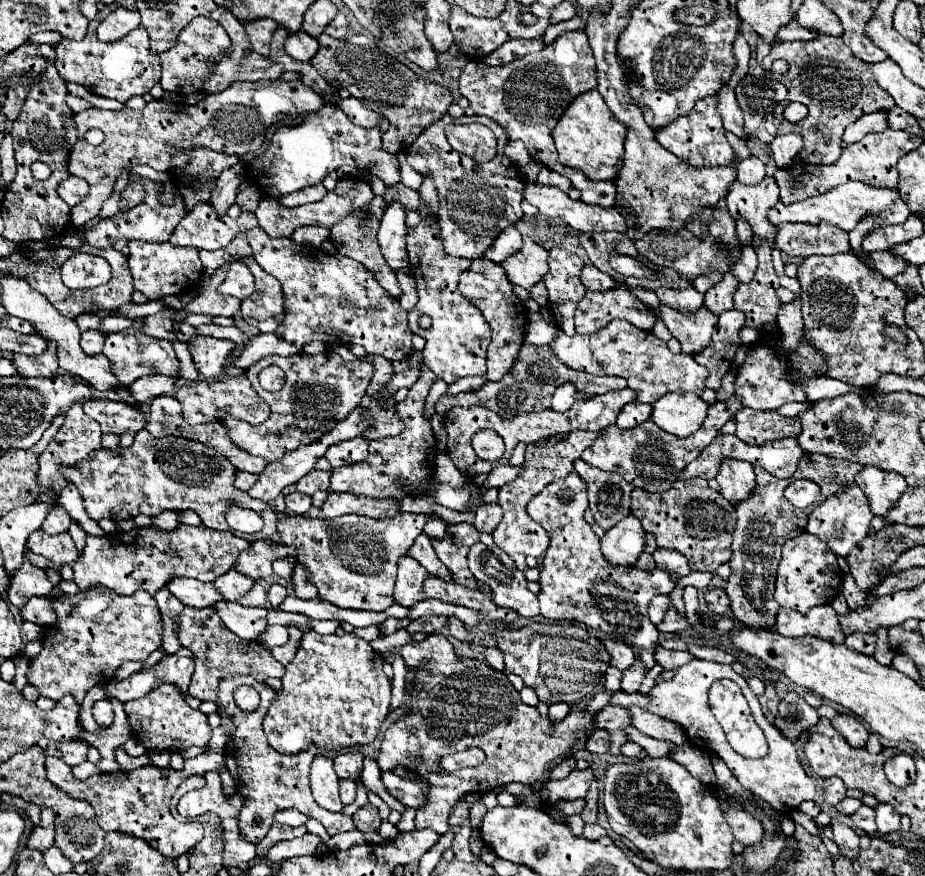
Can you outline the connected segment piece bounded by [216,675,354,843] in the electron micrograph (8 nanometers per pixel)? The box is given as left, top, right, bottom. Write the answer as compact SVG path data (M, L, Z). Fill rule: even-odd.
M224 677L218 685L218 699L216 705L224 709L224 713L232 719L234 723L234 733L224 749L224 761L226 761L226 769L230 771L230 775L236 781L236 791L238 795L242 795L244 805L240 809L238 815L238 823L240 823L240 837L244 837L248 843L260 843L264 839L264 835L268 833L268 829L274 823L274 813L282 811L282 809L290 809L296 807L298 811L302 811L304 815L322 821L322 825L326 827L326 831L330 835L342 833L342 831L352 831L354 829L354 821L350 815L338 815L338 813L330 813L326 809L320 809L320 805L314 803L314 797L310 793L310 765L312 759L316 755L316 749L306 749L304 753L296 753L292 757L284 757L280 753L276 753L270 745L268 739L264 737L262 731L262 719L264 713L268 709L268 705L272 703L274 697L274 689L270 689L264 683L258 683L252 677ZM240 685L250 685L260 693L260 707L254 713L244 713L236 707L234 703L234 689ZM254 815L262 817L262 823L254 823Z

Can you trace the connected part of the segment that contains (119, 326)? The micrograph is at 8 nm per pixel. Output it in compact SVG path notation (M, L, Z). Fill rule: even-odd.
M107 316L102 318L101 333L108 334L111 332L119 332L132 327L134 319Z

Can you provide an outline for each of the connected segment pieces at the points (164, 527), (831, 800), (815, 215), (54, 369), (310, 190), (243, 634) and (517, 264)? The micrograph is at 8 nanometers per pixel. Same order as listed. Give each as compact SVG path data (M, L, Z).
M166 511L156 517L152 517L152 527L160 527L160 531L172 531L178 527L178 513L176 511Z
M828 777L828 779L824 779L822 795L824 795L824 801L826 801L828 805L836 805L836 803L840 803L840 801L846 797L844 783L842 783L838 777Z
M850 181L846 185L838 185L822 195L816 195L816 197L810 197L804 201L796 201L792 205L784 205L782 201L778 201L774 205L774 209L768 211L766 217L772 225L780 225L780 223L820 225L822 221L826 221L830 225L836 225L842 231L852 231L856 221L860 221L860 217L888 209L888 205L892 205L892 201L896 201L896 197L902 197L896 189L872 189L870 185L860 185L860 181Z
M48 343L42 355L14 353L14 365L18 369L18 375L24 377L54 377L60 371L56 361L56 345Z
M316 183L316 185L304 187L304 189L300 189L300 191L294 191L294 193L288 193L288 195L282 195L278 201L280 201L282 207L300 207L300 205L306 205L306 203L320 201L324 195L326 195L324 185L322 185L322 183Z
M220 601L220 605L214 605L214 607L222 617L224 625L240 639L256 641L266 631L268 609L244 607L240 603L230 603L230 601Z
M522 237L522 249L512 257L504 259L500 265L506 271L506 277L512 285L520 285L524 289L532 289L538 281L542 281L548 271L548 251L536 245L530 237Z

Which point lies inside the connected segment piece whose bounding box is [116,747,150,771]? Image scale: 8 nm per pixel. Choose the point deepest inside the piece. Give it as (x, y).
(126, 762)

